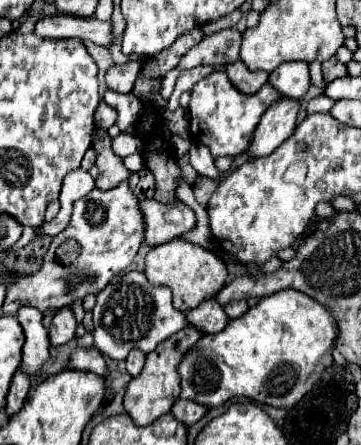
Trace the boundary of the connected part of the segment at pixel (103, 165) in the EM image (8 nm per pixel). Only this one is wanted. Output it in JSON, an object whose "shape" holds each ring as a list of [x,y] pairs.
{"shape":[[[99,129],[93,139],[93,149],[97,151],[97,167],[99,167],[99,177],[95,179],[95,185],[103,191],[117,187],[119,183],[127,181],[131,173],[123,165],[123,159],[117,157],[111,149],[111,137],[107,131]]]}

